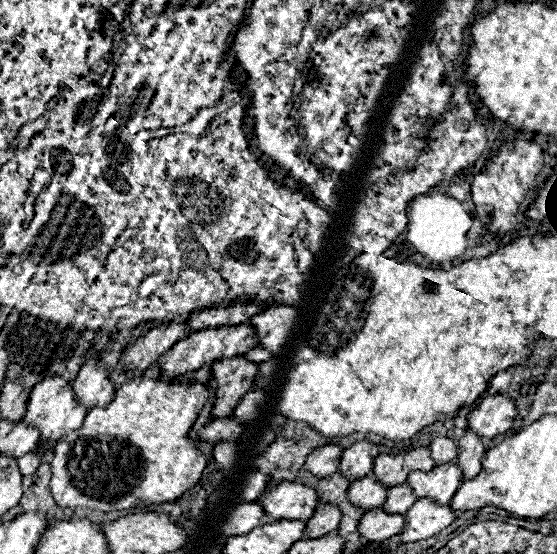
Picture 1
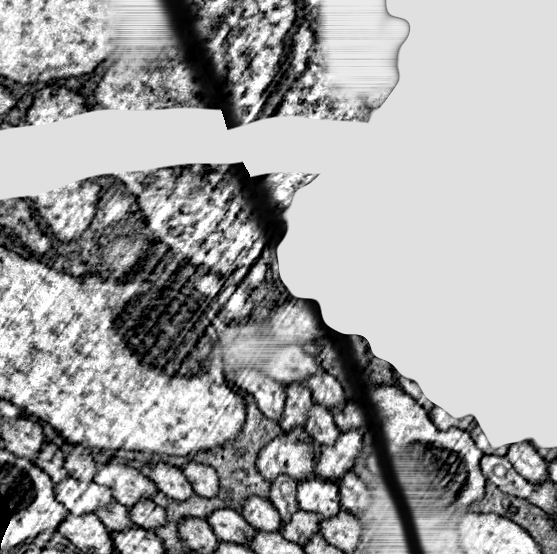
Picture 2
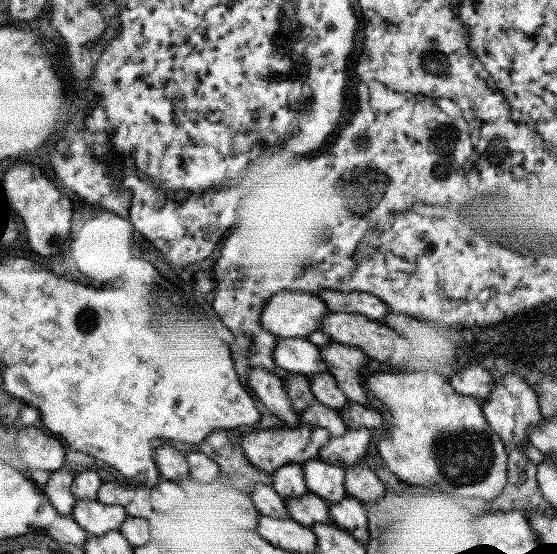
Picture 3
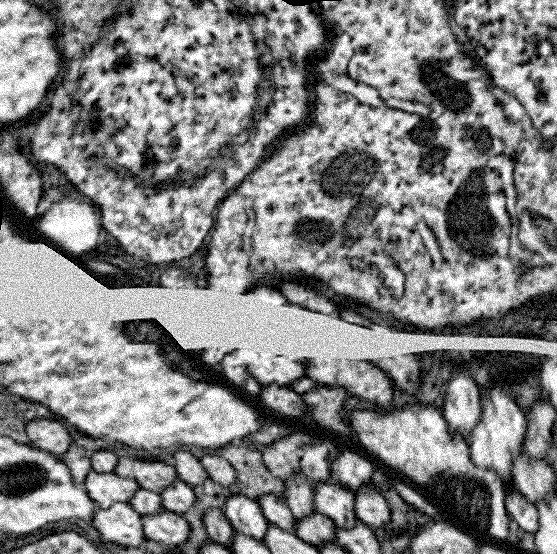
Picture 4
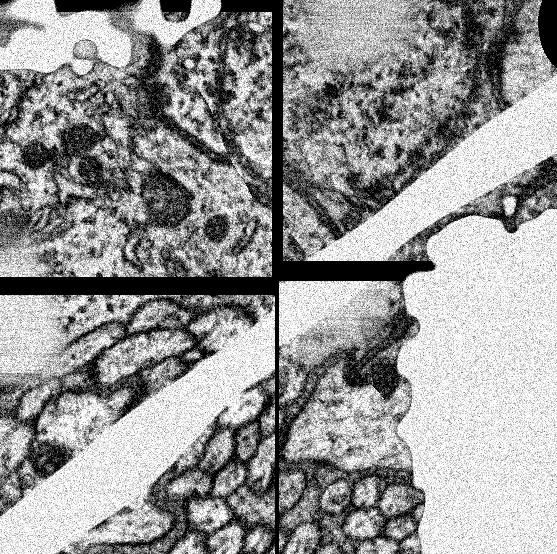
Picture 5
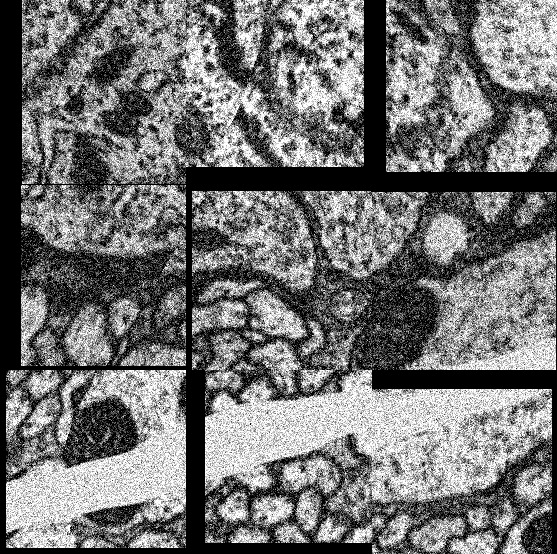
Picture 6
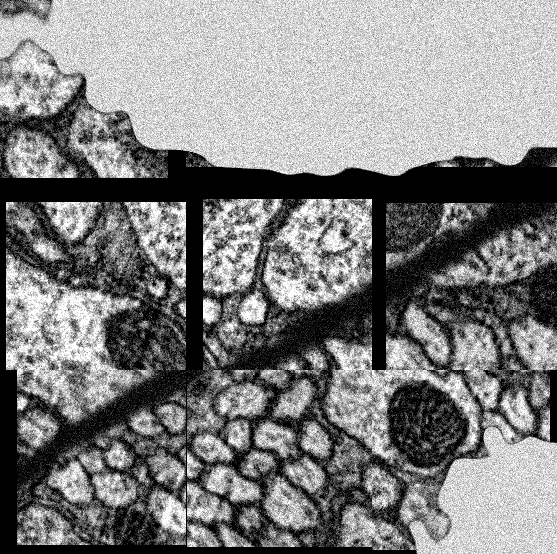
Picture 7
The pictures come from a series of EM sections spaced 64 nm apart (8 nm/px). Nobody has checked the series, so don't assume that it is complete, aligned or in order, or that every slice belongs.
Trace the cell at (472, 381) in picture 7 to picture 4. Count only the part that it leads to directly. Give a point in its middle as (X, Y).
(535, 481)

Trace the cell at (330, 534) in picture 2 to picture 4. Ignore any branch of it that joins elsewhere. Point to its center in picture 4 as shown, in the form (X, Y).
(359, 543)

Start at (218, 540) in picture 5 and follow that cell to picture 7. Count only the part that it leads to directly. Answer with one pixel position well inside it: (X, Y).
(269, 435)

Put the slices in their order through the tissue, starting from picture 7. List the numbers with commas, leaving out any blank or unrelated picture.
7, 2, 6, 4, 1, 3, 5

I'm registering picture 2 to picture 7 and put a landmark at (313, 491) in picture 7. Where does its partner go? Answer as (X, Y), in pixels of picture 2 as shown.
(341, 539)

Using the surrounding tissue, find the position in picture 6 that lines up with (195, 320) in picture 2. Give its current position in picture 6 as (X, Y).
(378, 322)

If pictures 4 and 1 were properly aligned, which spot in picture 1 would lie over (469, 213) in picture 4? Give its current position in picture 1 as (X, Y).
(75, 221)

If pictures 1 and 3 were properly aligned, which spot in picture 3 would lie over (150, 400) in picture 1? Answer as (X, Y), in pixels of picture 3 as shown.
(413, 383)

